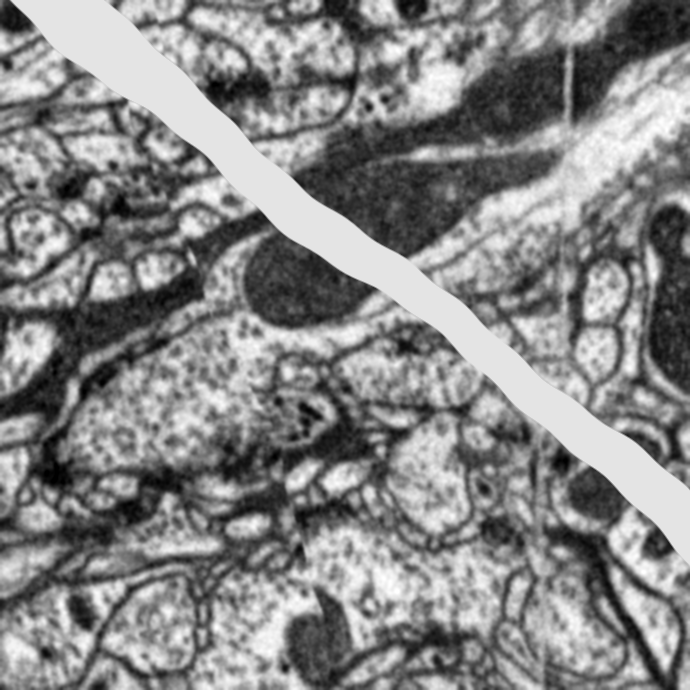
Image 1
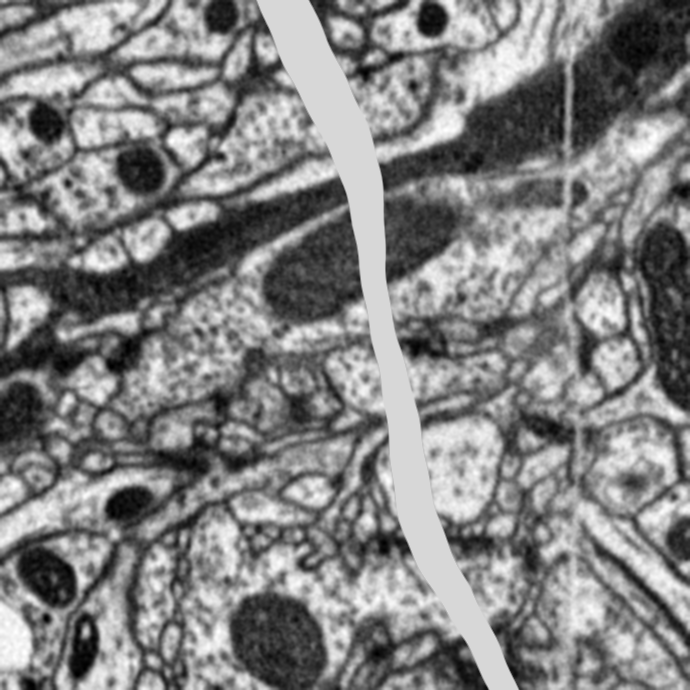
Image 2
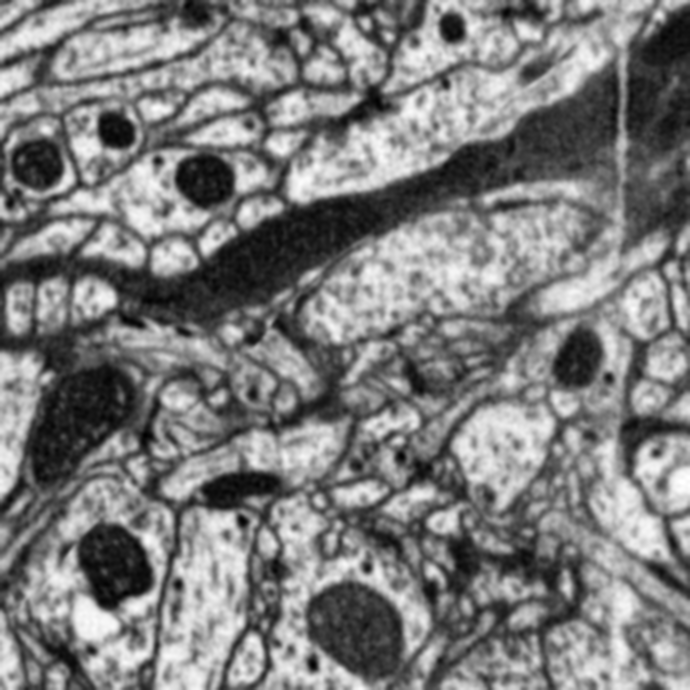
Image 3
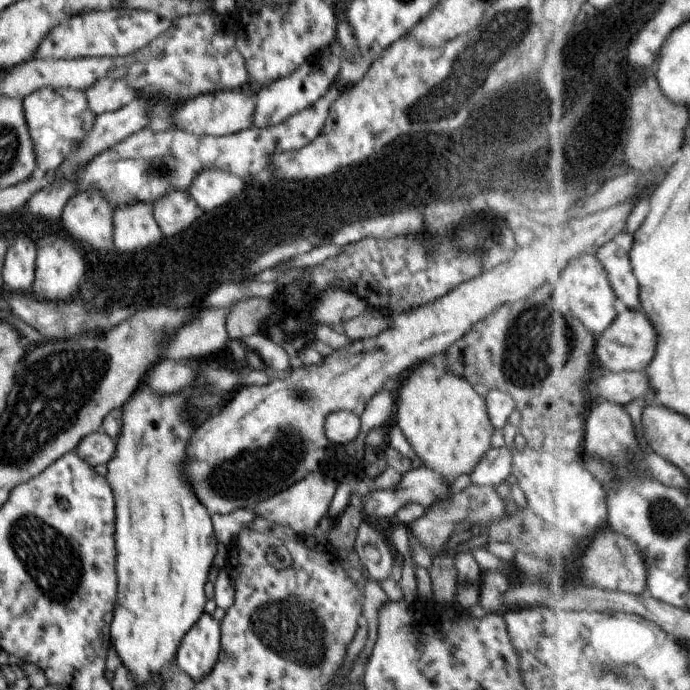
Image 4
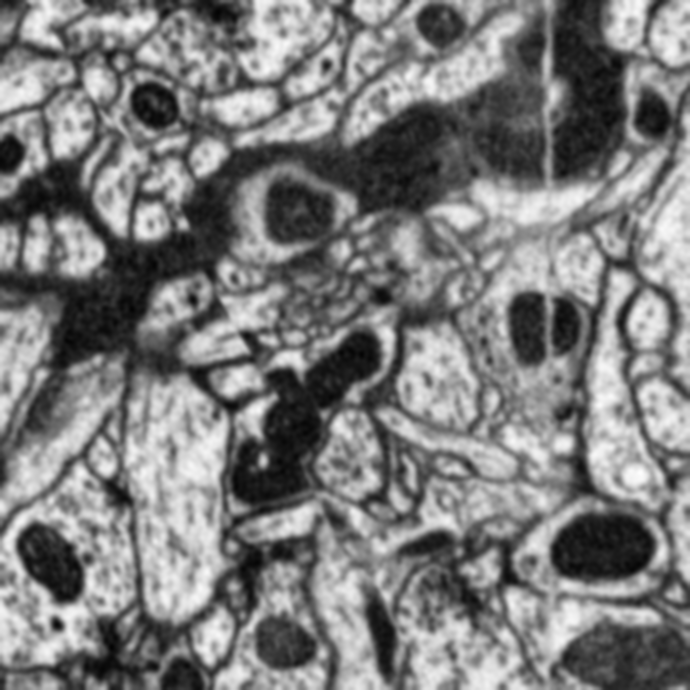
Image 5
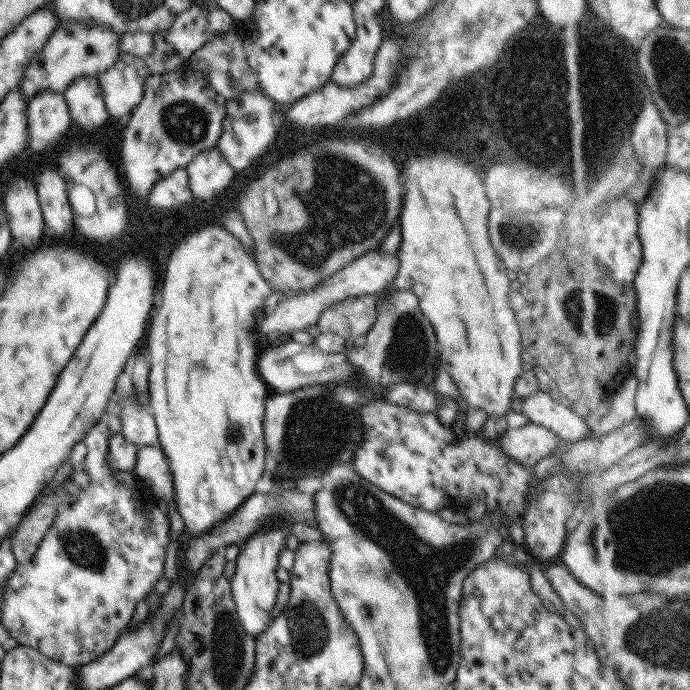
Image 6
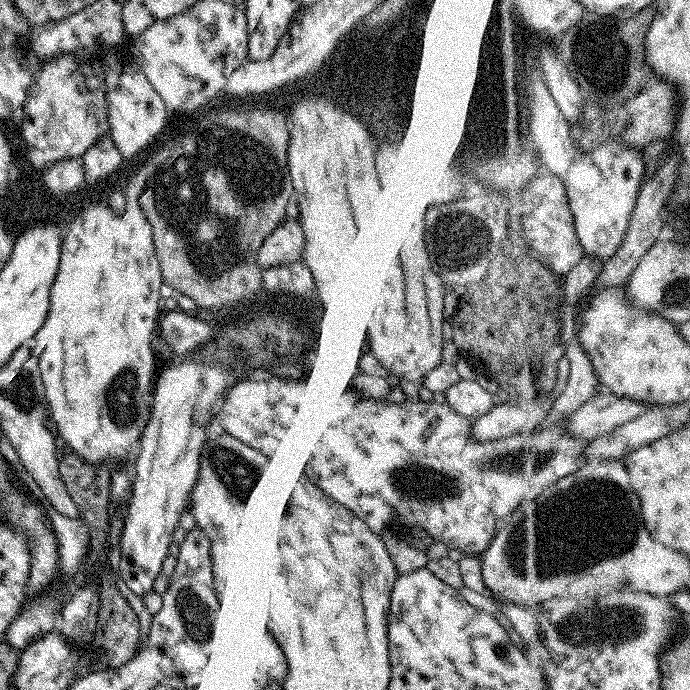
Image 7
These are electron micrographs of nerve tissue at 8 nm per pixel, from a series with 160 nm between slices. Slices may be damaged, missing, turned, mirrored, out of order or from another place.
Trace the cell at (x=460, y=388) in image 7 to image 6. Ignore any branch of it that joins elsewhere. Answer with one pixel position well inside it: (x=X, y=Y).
(x=553, y=414)

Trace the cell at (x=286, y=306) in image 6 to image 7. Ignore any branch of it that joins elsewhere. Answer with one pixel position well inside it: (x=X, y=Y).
(x=283, y=247)

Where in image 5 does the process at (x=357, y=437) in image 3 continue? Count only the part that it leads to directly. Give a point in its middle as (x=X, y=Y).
(x=352, y=464)

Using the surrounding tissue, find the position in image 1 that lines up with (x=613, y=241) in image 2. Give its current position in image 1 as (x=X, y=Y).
(x=611, y=216)

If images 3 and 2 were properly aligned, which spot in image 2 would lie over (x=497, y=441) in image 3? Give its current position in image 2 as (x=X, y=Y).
(x=455, y=433)

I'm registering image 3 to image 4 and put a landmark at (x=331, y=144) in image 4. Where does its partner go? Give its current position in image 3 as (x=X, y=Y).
(x=378, y=163)

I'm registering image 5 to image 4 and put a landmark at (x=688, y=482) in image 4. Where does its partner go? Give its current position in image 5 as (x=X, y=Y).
(x=680, y=470)

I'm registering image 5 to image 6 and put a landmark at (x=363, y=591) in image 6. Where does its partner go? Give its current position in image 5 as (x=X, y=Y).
(x=322, y=613)

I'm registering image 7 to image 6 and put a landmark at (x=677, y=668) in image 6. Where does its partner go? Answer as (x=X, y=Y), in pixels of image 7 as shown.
(x=600, y=664)

